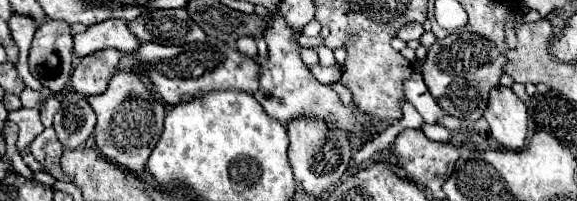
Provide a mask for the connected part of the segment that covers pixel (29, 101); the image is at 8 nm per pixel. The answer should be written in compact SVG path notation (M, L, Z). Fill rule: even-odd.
M25 88L25 90L19 94L23 108L37 108L37 110L41 108L41 102L47 100L49 96L53 96L53 94L51 94L51 90L47 90L47 88L41 88L41 90Z

